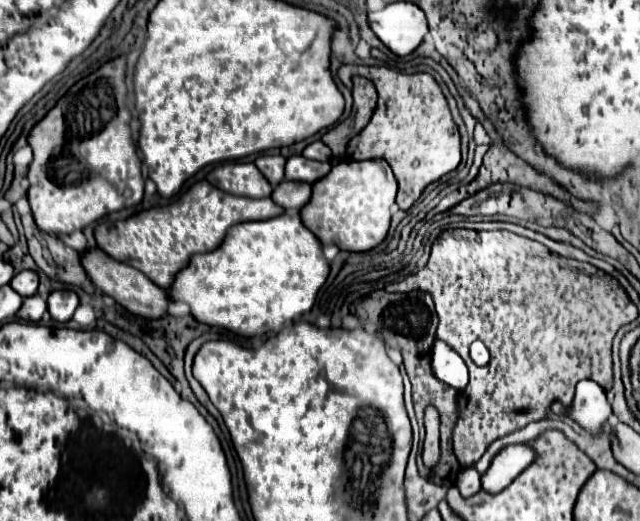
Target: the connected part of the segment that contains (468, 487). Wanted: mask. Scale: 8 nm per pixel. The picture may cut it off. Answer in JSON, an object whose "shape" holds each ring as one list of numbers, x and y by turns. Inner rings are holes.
{"shape":[[475,467,463,469,457,475,457,483,455,485,457,485,461,497,471,497,471,495,475,495,475,493,481,491,481,475,475,471]]}

